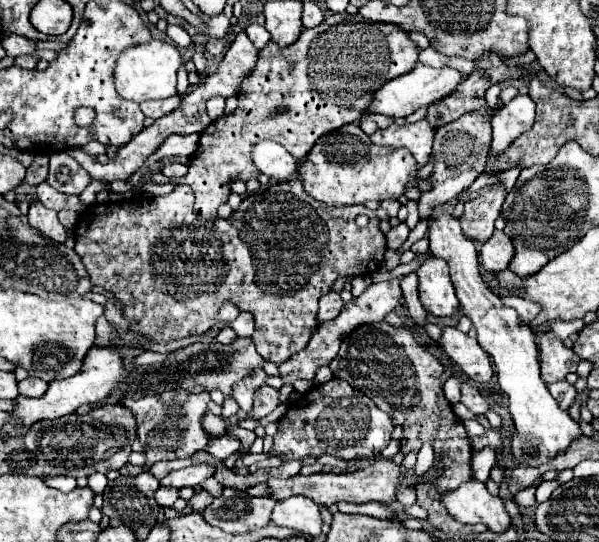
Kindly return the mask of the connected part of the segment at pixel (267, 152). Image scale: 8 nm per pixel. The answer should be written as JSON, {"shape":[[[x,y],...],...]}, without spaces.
{"shape":[[[272,140],[258,142],[252,150],[252,158],[258,170],[276,182],[298,178],[300,162],[292,154],[288,154],[288,150],[278,142]]]}

